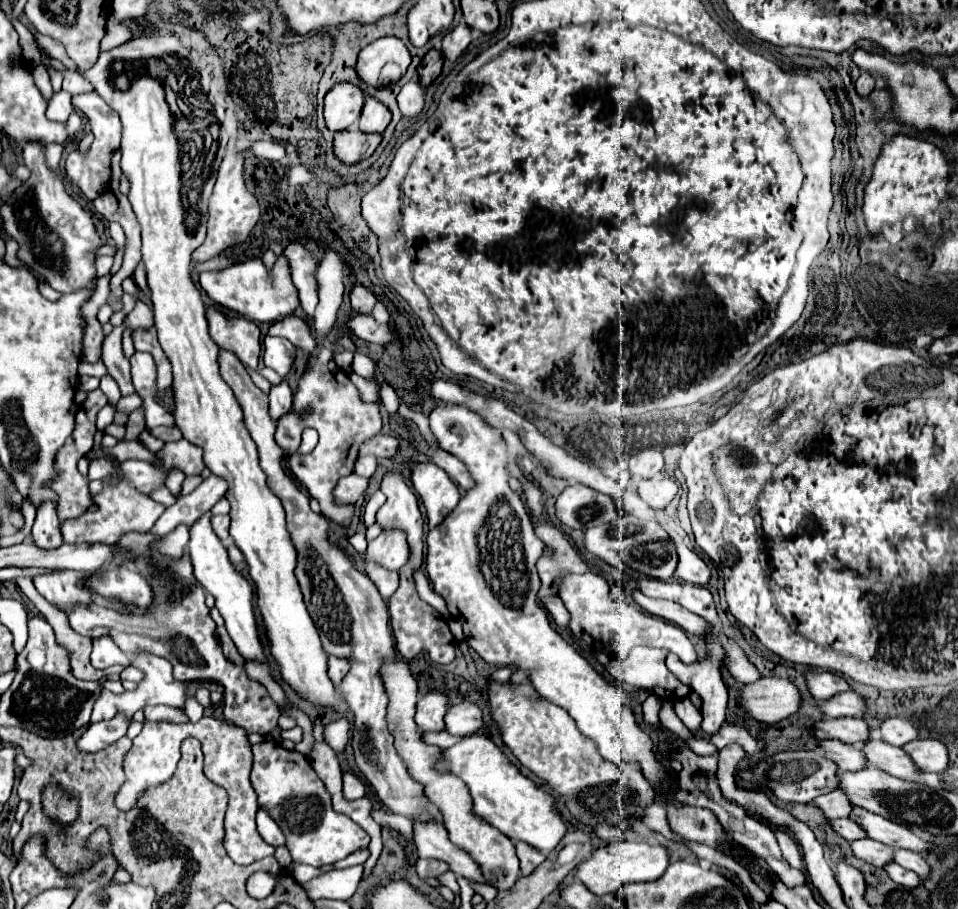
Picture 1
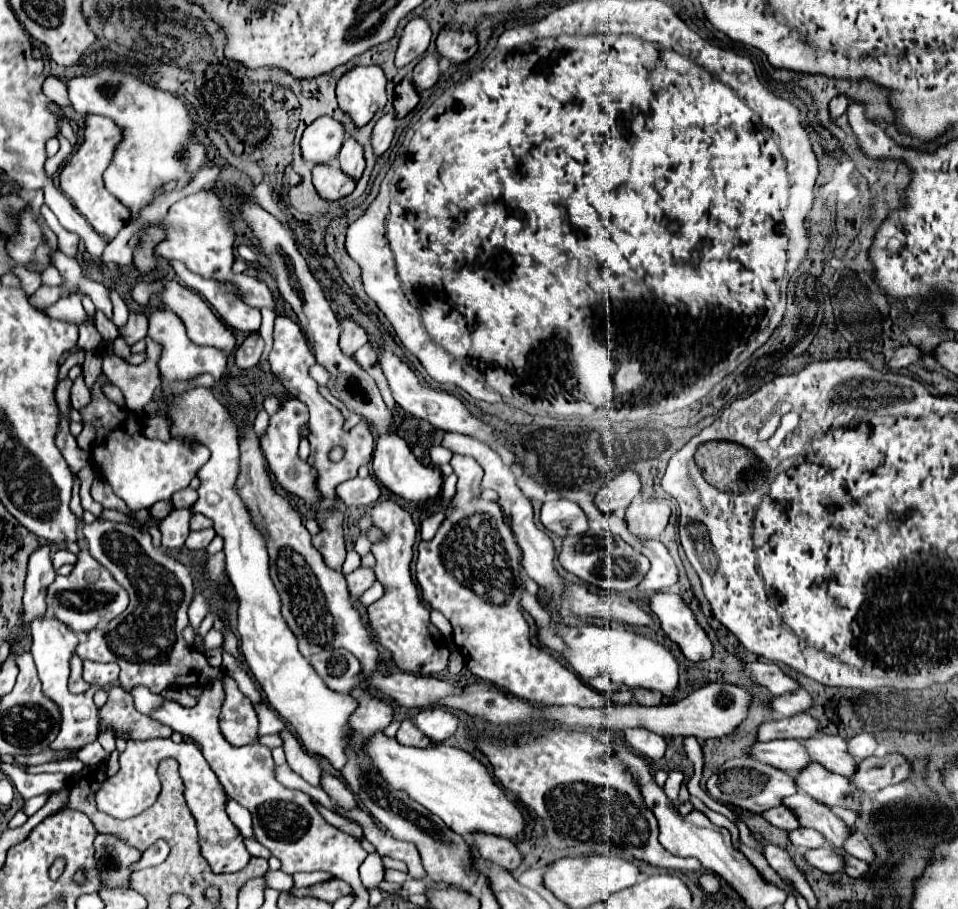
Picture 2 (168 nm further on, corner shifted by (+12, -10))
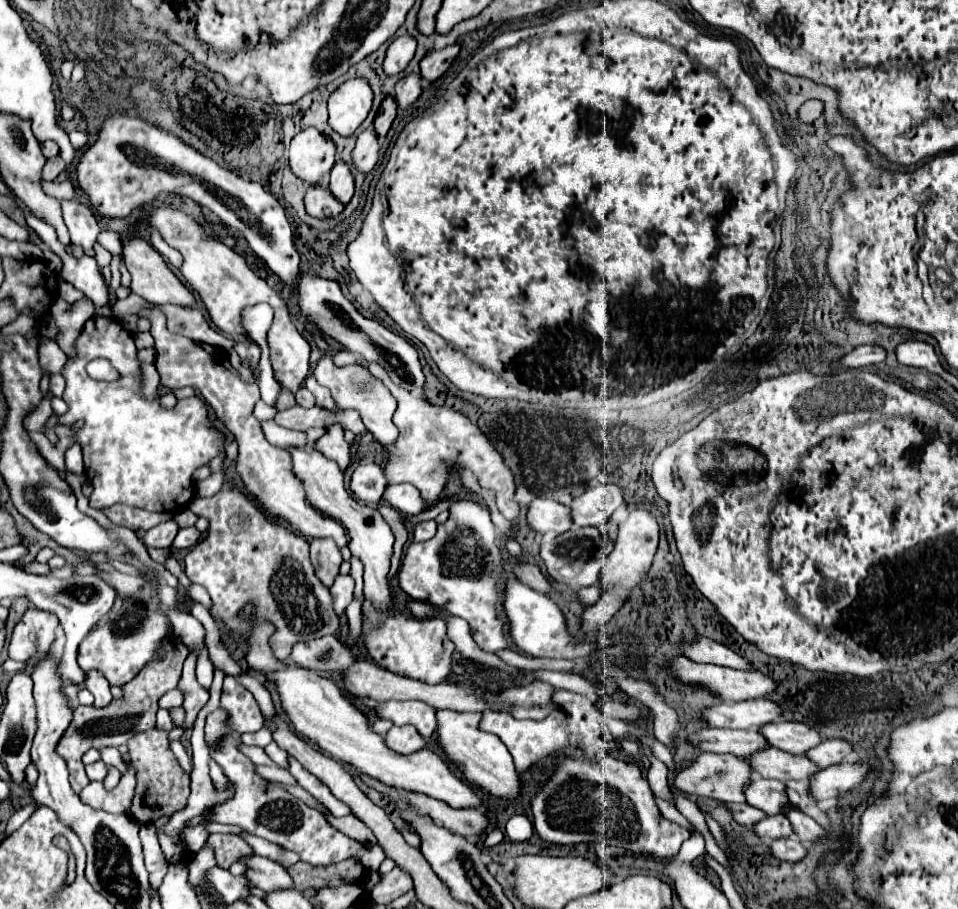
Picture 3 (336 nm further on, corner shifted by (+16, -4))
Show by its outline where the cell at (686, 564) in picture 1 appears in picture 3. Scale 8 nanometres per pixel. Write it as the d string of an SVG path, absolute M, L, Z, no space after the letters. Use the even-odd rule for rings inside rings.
M594 585L582 588L577 592L578 600L584 605L594 604L602 594L602 586Z

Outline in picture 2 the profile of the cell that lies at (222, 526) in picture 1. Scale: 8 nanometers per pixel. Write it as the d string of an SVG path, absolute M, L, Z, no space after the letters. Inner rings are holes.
M204 528L204 530L192 530L190 534L188 534L188 540L186 540L186 548L190 548L190 550L204 550L210 542L212 542L212 538L216 536L216 532L214 532L214 528Z

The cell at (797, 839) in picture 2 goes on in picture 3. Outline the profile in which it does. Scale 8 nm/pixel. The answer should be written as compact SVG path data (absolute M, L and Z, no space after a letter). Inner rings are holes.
M766 816L764 820L756 822L754 824L754 830L760 838L784 838L784 836L790 836L792 834L792 826L790 822L784 818L784 816Z

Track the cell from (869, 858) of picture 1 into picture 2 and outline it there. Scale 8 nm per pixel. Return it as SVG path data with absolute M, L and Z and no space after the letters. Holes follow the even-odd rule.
M816 848L806 852L806 860L810 866L822 872L840 872L844 870L844 856L838 854L834 848Z

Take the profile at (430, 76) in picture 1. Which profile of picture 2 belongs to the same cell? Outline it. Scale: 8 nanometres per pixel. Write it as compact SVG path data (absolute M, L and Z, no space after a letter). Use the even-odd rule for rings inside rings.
M404 78L398 86L396 86L396 100L394 100L394 110L398 114L398 118L404 118L410 110L416 108L420 100L420 94L416 94L416 86L412 84L412 80Z

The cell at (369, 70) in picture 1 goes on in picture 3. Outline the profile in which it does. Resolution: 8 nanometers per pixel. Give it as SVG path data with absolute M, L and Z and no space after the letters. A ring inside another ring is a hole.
M352 78L344 82L328 100L328 124L340 136L352 136L356 128L366 120L372 106L372 88L364 78Z

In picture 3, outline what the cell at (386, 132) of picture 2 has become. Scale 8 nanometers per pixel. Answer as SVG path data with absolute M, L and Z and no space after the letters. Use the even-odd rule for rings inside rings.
M370 126L368 130L364 130L358 136L356 146L352 150L352 164L354 164L354 168L358 168L362 174L368 174L378 162L378 150L380 150L378 136L374 134L374 130Z

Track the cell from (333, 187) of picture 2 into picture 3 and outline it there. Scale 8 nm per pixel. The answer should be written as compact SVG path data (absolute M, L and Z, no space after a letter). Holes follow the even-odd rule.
M310 186L306 190L304 204L306 204L306 212L318 220L336 218L344 212L344 206L330 194L326 186Z

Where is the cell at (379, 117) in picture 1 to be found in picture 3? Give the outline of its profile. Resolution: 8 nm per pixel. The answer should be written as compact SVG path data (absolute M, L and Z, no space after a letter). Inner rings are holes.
M336 162L332 172L330 172L330 184L328 184L330 192L334 194L336 200L340 200L342 204L348 204L352 200L354 194L354 178L350 174L350 166L344 162Z

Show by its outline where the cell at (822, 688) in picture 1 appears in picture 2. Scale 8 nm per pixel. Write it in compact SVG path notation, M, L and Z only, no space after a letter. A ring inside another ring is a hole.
M752 662L746 664L744 670L762 686L766 686L774 696L784 696L788 692L794 692L802 688L794 678L784 674L776 664L764 664L764 662Z

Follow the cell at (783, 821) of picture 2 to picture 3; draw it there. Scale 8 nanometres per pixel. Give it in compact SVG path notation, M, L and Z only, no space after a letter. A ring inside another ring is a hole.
M724 804L726 810L730 810L732 818L736 818L738 824L746 824L746 826L752 826L752 822L760 822L762 818L766 818L766 814L762 810L756 810L754 806L748 806L748 804Z

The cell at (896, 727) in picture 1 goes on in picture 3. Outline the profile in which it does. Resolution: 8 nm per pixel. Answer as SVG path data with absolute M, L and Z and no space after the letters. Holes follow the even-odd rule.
M824 740L820 742L820 746L814 746L814 750L808 750L806 758L814 760L816 766L820 768L828 768L832 764L838 764L850 752L852 752L852 746L846 740Z

